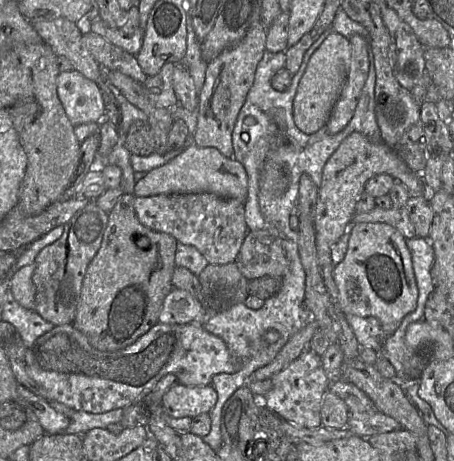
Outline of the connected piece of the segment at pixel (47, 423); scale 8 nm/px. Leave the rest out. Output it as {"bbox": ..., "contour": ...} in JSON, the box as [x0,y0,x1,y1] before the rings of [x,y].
{"bbox":[17,384,70,435],"contour":[[[20,384],[17,393],[33,409],[46,434],[55,435],[65,432],[70,422],[69,418],[51,407],[46,399],[35,395]]]}

